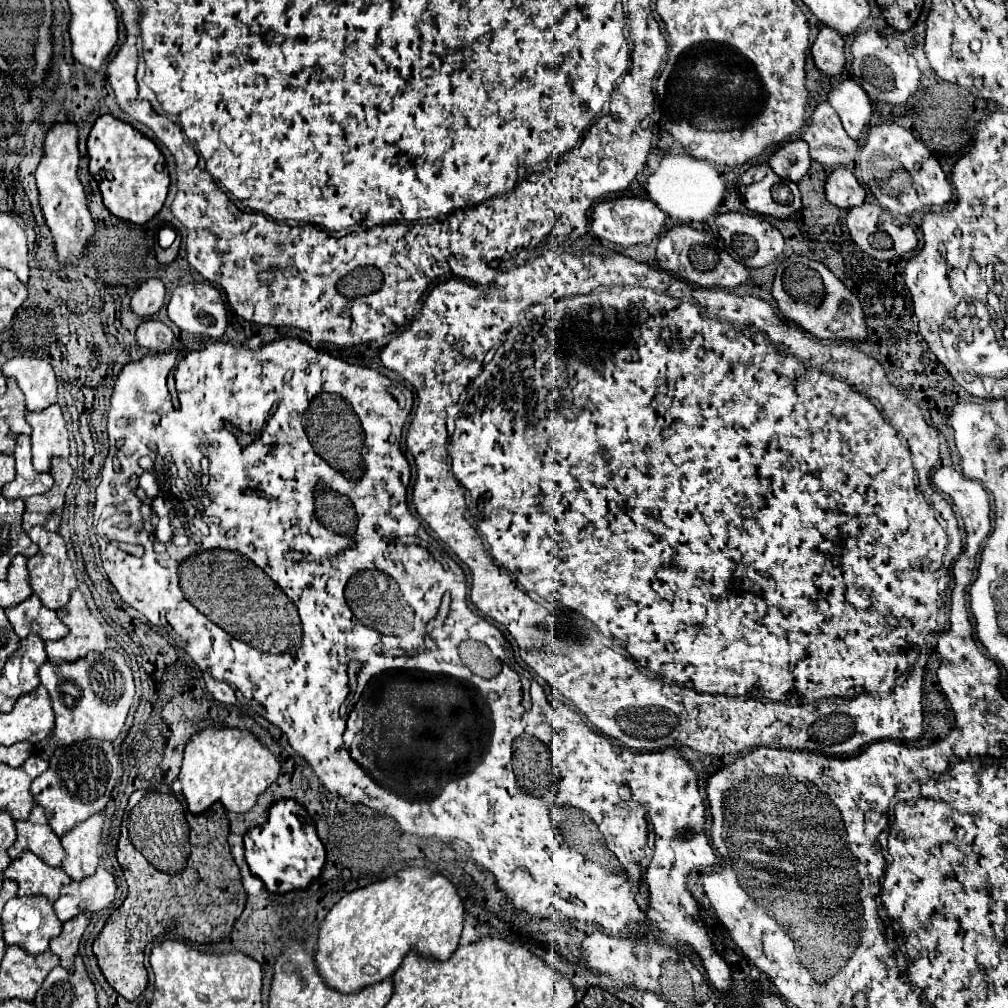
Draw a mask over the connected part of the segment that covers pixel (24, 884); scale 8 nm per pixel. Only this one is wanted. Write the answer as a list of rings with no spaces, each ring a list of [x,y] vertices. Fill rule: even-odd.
[[[26,850],[20,858],[12,860],[4,876],[18,882],[18,896],[44,894],[50,902],[60,896],[60,888],[70,884],[70,876],[62,868],[44,864],[34,852]]]

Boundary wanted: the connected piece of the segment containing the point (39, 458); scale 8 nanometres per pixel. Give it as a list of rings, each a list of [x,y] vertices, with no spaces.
[[[58,404],[40,412],[26,412],[26,420],[32,426],[32,464],[40,472],[48,472],[50,458],[70,454],[70,438],[66,422]]]

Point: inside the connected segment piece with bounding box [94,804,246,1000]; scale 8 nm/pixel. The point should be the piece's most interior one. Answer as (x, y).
(202, 903)

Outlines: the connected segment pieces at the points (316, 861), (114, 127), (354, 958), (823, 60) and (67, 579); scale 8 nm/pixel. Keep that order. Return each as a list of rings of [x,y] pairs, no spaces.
[[[282,800],[268,812],[268,820],[244,834],[244,850],[250,872],[262,880],[270,894],[288,894],[306,890],[320,876],[324,866],[324,844],[320,842],[314,822],[294,800]]]
[[[110,114],[100,116],[88,136],[88,154],[90,174],[98,180],[104,204],[116,218],[132,224],[146,224],[162,210],[170,188],[170,176],[166,167],[162,172],[156,170],[158,164],[164,164],[164,156],[150,138]]]
[[[404,868],[386,880],[380,880],[376,884],[346,894],[332,906],[318,932],[316,944],[318,974],[322,976],[326,986],[336,992],[342,994],[360,992],[366,986],[390,978],[402,964],[402,958],[412,950],[430,960],[440,962],[448,960],[452,952],[458,948],[462,922],[464,922],[464,906],[450,880],[426,868]]]
[[[822,28],[812,46],[812,56],[820,72],[828,76],[842,76],[844,66],[846,66],[844,38],[832,28]]]
[[[34,526],[30,532],[30,540],[38,544],[38,554],[28,558],[28,574],[32,592],[42,600],[42,604],[50,610],[58,610],[70,600],[70,592],[76,588],[76,576],[72,570],[72,562],[66,554],[66,544],[58,532],[50,532],[42,526]]]

